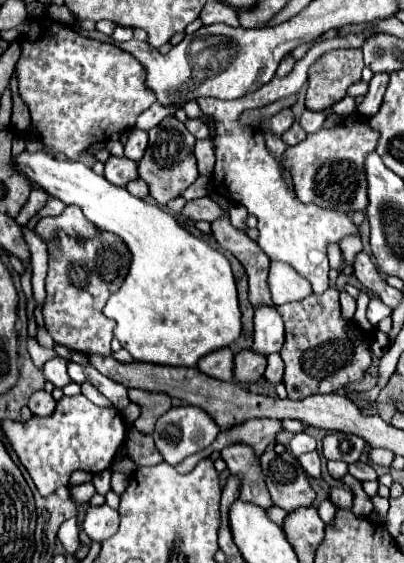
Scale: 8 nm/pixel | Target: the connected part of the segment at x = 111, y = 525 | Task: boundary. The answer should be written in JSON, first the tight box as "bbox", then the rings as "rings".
{"bbox":[82,505,118,541],"rings":[[[108,505],[100,507],[88,507],[84,521],[82,521],[82,531],[92,539],[92,541],[106,541],[112,537],[118,529],[118,511],[110,509]]]}

